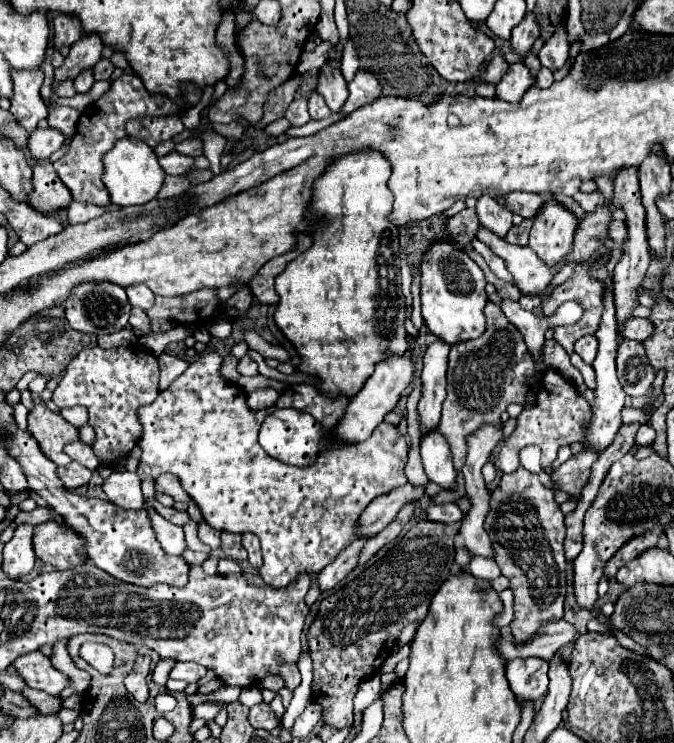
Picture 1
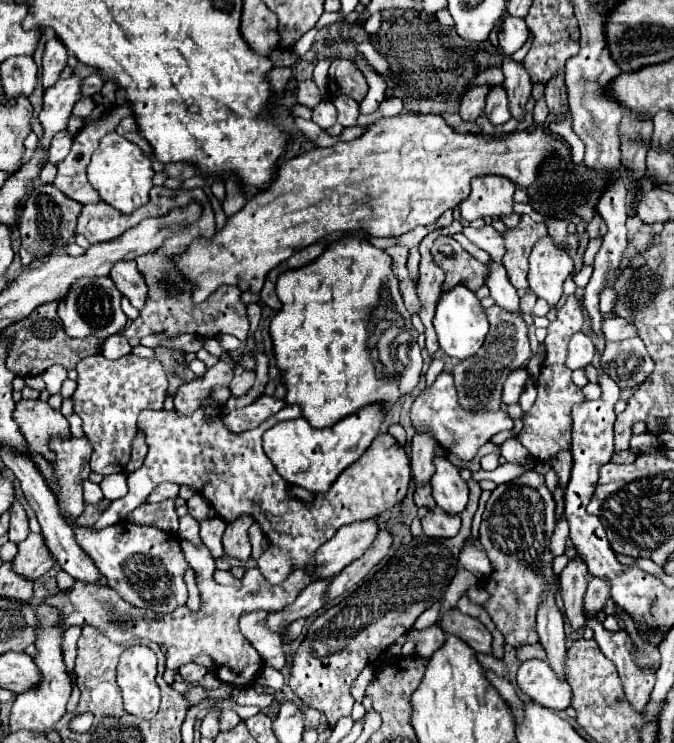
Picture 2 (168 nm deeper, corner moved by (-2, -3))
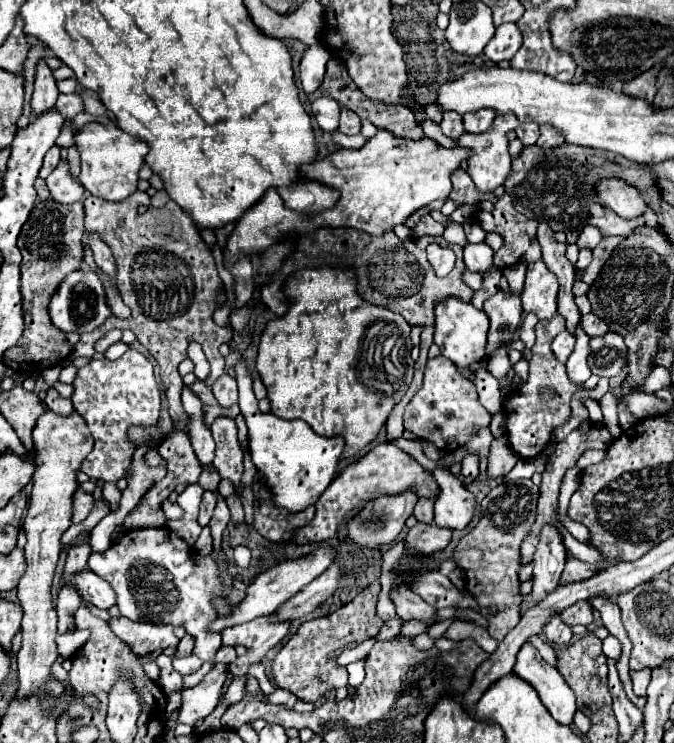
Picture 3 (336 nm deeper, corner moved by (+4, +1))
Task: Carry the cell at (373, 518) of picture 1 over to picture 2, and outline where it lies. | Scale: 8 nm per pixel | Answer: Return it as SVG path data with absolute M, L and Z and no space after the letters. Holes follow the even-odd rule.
M378 518L342 526L334 538L316 552L316 578L332 578L340 574L344 566L360 558L372 546L378 530Z

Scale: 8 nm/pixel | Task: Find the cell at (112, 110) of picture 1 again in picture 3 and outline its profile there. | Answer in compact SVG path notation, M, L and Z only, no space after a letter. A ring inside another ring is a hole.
M60 162L58 168L46 178L46 186L50 188L52 200L58 204L72 204L72 202L78 202L86 196L84 186L74 182L68 168L70 168L68 162Z

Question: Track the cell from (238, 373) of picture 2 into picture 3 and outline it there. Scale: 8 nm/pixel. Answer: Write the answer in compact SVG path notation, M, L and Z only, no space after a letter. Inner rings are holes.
M222 374L222 376L214 382L212 392L214 392L214 396L216 396L216 400L218 400L218 404L220 404L222 408L230 408L230 406L234 406L234 404L238 402L236 380L234 380L232 376L228 376L228 374Z

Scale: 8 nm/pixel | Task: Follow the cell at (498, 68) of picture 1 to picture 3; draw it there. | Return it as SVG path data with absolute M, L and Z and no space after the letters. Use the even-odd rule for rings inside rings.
M446 112L444 118L442 118L442 122L440 122L440 128L442 128L444 136L448 136L452 140L460 138L460 134L464 132L464 128L462 128L462 116L456 114L456 112Z

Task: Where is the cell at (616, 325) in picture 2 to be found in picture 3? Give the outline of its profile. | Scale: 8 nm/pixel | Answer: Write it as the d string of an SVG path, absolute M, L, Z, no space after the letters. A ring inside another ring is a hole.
M594 314L582 316L582 318L580 318L580 326L582 326L582 330L584 330L588 336L602 336L602 334L608 332L606 322L602 322L602 320L600 320L598 316L594 316Z

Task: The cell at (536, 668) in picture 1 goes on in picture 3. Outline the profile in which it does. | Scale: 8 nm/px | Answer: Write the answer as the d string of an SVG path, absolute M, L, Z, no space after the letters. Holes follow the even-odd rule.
M530 642L520 648L514 672L528 684L532 684L556 722L566 726L572 724L576 712L574 692L570 690L570 686L566 686L562 674L556 668L548 666Z

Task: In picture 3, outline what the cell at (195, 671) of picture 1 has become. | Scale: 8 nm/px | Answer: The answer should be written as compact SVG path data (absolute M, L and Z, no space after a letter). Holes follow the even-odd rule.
M194 654L192 656L186 656L186 658L174 658L174 670L180 672L182 676L200 670L200 666L202 666L202 660L196 658Z

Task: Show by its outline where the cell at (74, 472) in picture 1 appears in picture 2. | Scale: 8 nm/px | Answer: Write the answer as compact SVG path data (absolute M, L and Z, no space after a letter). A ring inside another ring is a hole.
M84 480L82 482L82 488L84 488L84 500L86 502L98 502L98 500L102 500L102 490L100 490L100 486L98 484L94 484L92 480Z

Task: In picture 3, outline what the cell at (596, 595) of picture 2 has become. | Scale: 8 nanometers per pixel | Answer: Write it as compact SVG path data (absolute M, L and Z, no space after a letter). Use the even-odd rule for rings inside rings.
M576 602L574 606L562 610L560 614L562 622L566 622L568 626L574 626L574 624L584 624L588 626L592 620L594 620L594 614L592 614L592 606L588 602Z

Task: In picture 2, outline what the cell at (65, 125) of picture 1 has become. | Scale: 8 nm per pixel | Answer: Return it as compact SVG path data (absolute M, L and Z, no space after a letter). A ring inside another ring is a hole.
M62 130L60 134L56 134L56 138L52 138L52 144L50 144L50 162L52 164L60 164L68 154L70 154L70 148L72 148L72 134L68 130Z

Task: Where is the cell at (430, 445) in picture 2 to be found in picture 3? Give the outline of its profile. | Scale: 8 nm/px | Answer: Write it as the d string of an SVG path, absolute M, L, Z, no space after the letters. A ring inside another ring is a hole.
M402 492L402 494L394 494L394 496L382 496L382 498L374 498L370 502L364 502L362 508L358 510L356 516L352 516L350 520L346 520L346 528L348 528L348 538L358 544L360 548L382 548L392 544L398 534L404 528L404 522L412 516L412 510L416 506L418 498L414 492Z

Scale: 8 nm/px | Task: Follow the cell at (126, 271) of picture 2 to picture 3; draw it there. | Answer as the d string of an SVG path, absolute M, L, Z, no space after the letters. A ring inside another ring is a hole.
M90 234L86 236L86 244L90 246L90 250L94 252L94 262L108 274L108 276L116 276L116 266L114 266L114 256L112 250L106 246L106 242L102 242L102 238L98 234Z

